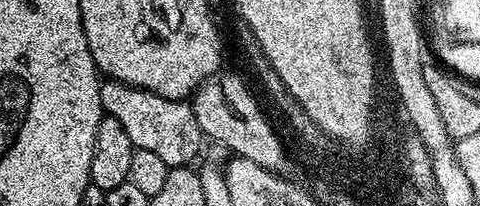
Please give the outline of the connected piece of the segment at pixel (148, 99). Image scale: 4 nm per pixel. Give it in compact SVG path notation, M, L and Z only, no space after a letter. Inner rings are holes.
M106 81L100 89L100 105L105 114L120 121L120 126L128 132L134 148L150 150L159 155L164 165L170 168L191 166L204 144L200 125L196 125L196 113L189 102L160 97L151 91L130 87L127 83Z

